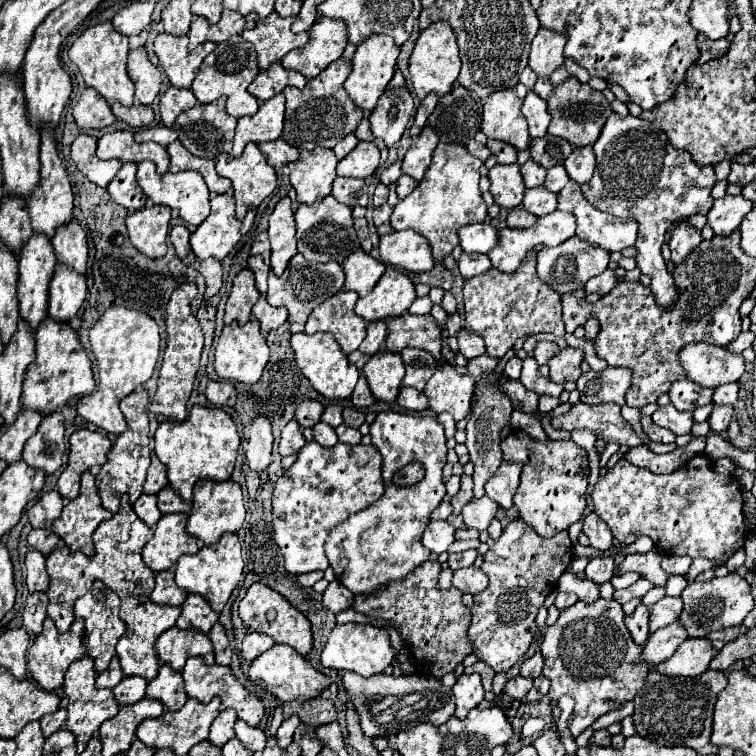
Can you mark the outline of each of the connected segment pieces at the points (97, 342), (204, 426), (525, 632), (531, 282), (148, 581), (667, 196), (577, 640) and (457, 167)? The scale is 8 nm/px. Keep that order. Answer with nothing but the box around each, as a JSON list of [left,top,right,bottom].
[[78,307,160,435],[154,405,238,501],[468,519,572,673],[462,251,566,359],[84,503,154,615],[582,113,716,311],[540,599,650,737],[390,143,488,265]]

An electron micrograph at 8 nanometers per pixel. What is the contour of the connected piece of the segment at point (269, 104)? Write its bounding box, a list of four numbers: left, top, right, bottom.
[234,95,284,157]

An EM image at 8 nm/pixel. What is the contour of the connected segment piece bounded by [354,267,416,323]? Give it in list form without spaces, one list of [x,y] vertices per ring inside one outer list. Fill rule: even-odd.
[[[388,267],[386,273],[376,283],[376,287],[366,297],[358,299],[354,311],[358,317],[372,323],[376,319],[368,319],[368,317],[404,315],[414,303],[414,299],[416,299],[414,283],[406,277],[406,273],[400,269]]]

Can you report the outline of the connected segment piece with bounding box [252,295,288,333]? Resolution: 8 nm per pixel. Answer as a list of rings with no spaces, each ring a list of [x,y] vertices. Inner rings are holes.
[[[262,295],[258,299],[258,303],[252,307],[252,317],[256,317],[262,325],[262,331],[268,333],[268,331],[274,331],[274,329],[282,327],[288,321],[288,311],[284,307],[268,305],[266,297]]]

